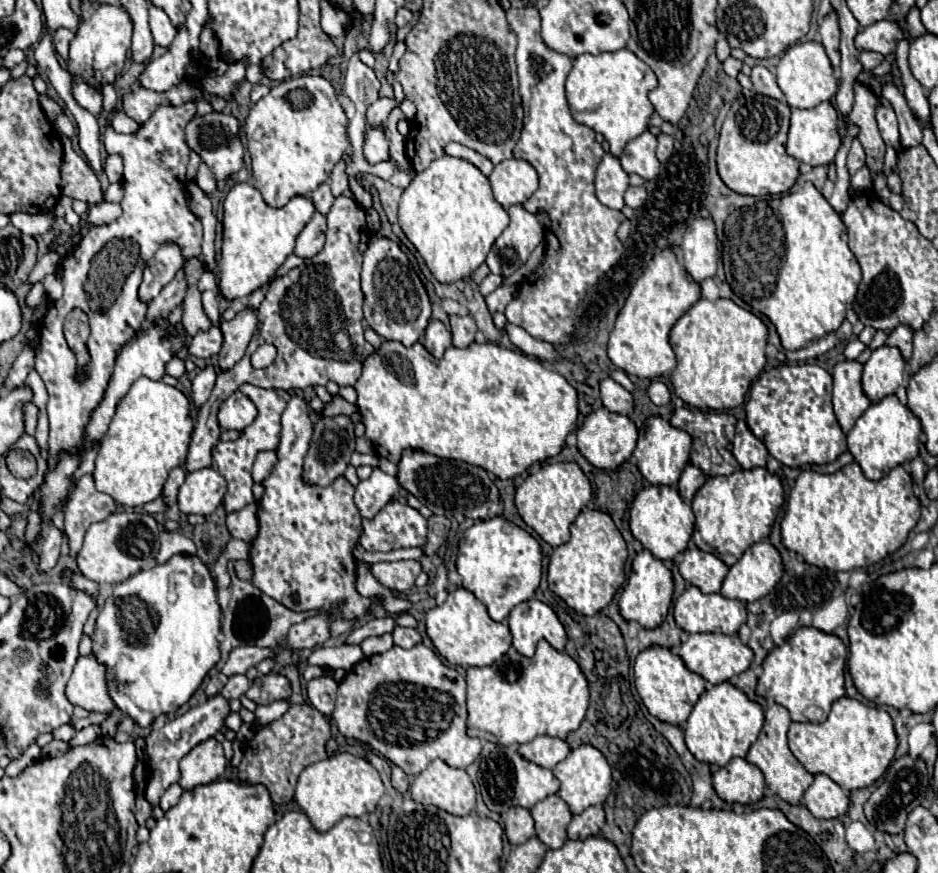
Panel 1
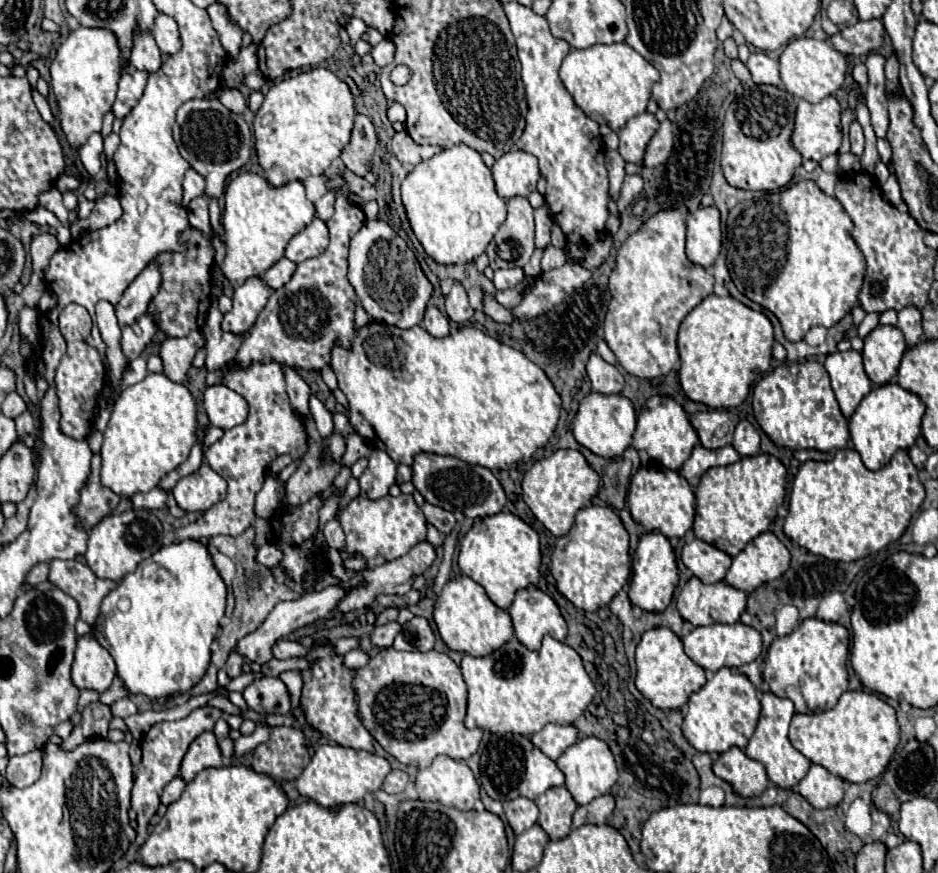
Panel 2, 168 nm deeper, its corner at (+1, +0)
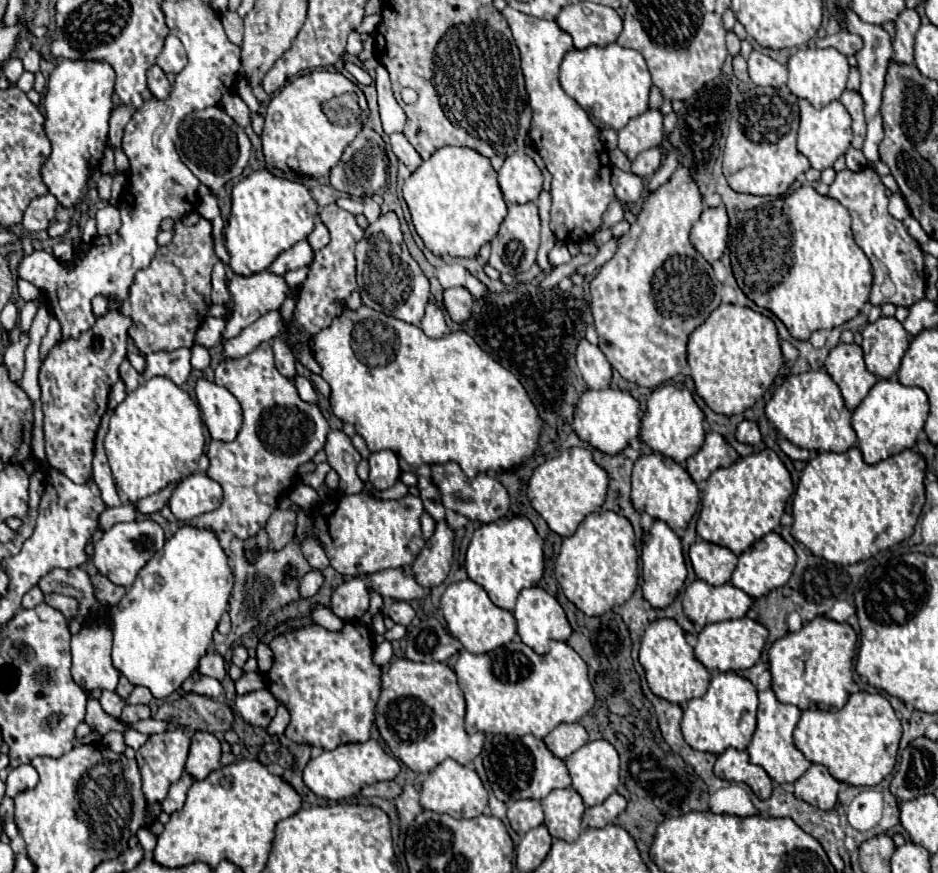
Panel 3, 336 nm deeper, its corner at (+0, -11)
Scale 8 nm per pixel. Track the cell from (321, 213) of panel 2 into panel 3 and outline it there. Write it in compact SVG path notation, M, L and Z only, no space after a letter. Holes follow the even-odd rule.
M318 219L318 221L316 221L314 231L308 235L308 243L318 251L318 249L322 249L324 245L328 245L328 241L330 241L330 233L328 233L326 225Z

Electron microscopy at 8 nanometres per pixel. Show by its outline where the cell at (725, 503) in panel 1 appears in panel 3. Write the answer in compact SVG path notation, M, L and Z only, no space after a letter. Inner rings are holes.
M758 451L738 459L738 463L714 471L702 491L698 515L698 535L714 545L730 549L734 555L746 551L754 541L762 539L780 525L784 507L794 491L792 479L780 457L770 451Z

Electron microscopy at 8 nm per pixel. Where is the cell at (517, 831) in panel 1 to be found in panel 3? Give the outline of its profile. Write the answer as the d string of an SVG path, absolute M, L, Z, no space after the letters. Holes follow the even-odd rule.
M522 799L522 801L514 801L508 807L508 821L510 827L518 833L524 835L530 829L542 825L544 815L542 815L542 807L538 801L534 799Z

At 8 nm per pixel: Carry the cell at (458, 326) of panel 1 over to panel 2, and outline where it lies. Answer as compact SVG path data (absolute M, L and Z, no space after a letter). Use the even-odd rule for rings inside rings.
M455 282L451 292L445 296L445 310L447 310L447 316L457 324L465 324L467 320L471 320L473 308L469 306L469 298L461 282Z

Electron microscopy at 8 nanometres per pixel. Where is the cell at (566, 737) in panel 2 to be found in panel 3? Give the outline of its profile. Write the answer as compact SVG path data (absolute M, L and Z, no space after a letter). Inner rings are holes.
M560 723L552 733L544 737L544 743L558 759L566 759L588 743L588 733L578 723Z

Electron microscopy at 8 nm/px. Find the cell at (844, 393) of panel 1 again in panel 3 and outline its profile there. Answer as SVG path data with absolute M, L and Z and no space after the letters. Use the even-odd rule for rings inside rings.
M838 343L830 351L824 367L838 385L848 411L854 411L878 381L874 375L866 371L862 349L854 343L852 345Z

